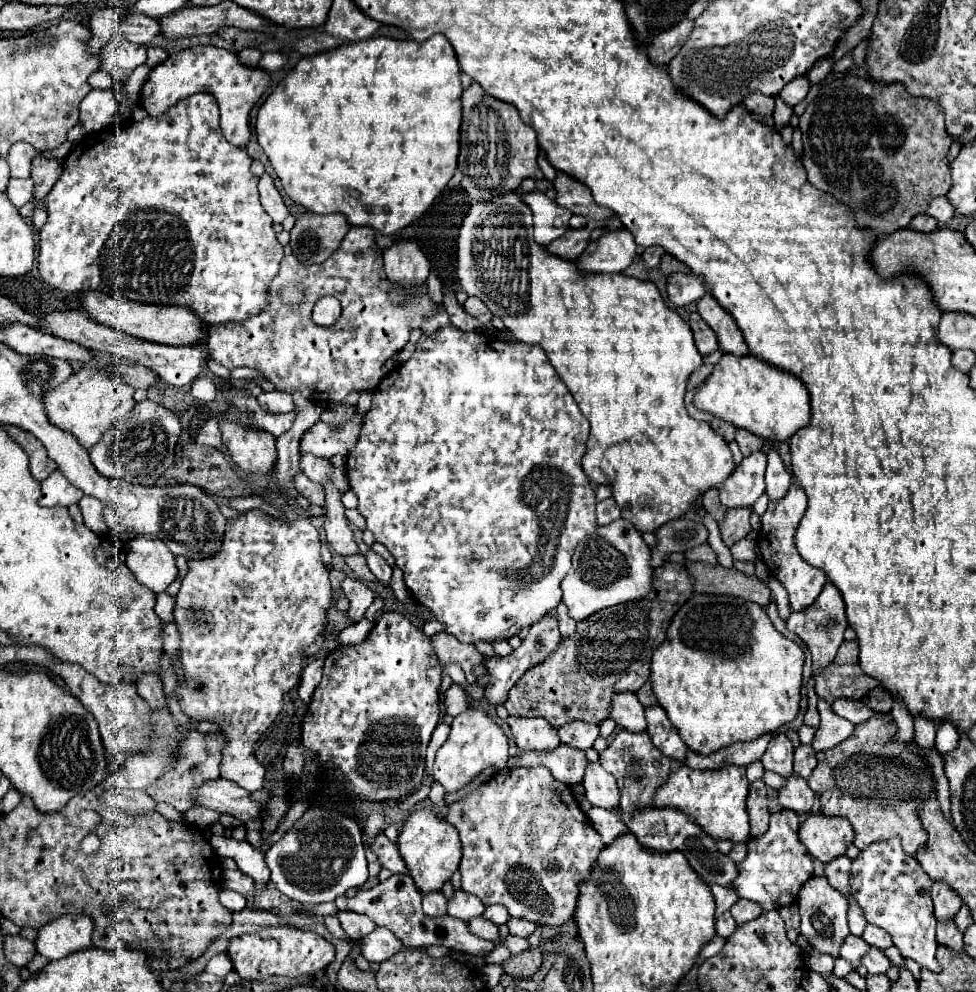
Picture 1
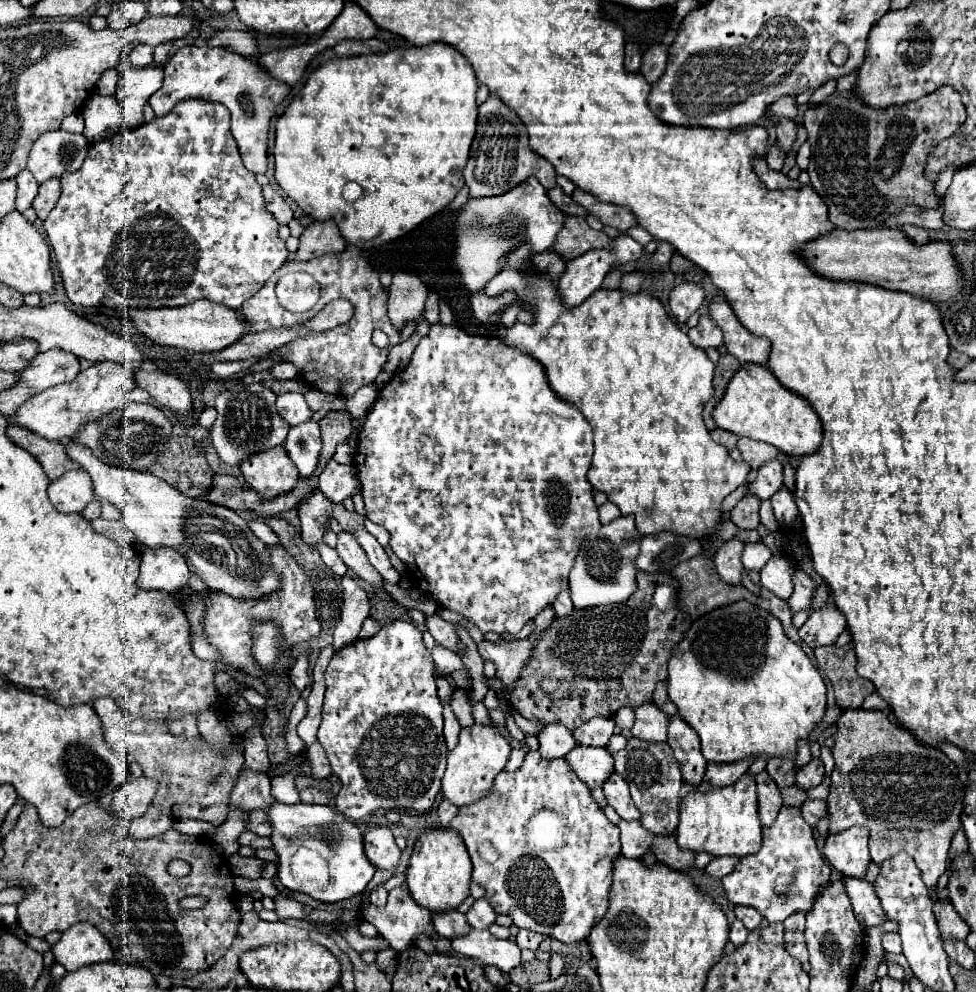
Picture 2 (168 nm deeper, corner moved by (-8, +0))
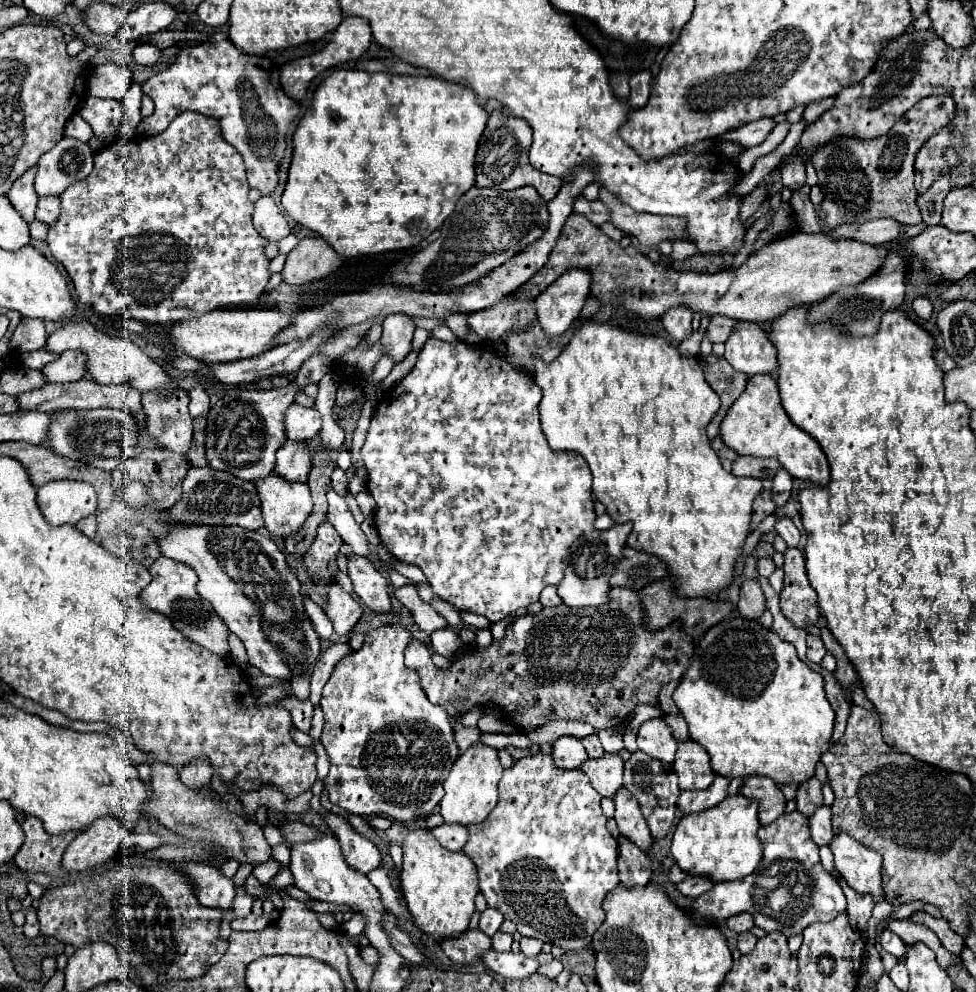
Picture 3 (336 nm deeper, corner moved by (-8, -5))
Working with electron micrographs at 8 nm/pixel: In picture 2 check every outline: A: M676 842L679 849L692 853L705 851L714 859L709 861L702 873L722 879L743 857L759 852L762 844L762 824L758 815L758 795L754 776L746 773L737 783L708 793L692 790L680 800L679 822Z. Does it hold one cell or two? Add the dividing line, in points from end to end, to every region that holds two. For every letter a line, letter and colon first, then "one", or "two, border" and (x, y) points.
A: two, border (714, 858), (728, 855), (740, 859)

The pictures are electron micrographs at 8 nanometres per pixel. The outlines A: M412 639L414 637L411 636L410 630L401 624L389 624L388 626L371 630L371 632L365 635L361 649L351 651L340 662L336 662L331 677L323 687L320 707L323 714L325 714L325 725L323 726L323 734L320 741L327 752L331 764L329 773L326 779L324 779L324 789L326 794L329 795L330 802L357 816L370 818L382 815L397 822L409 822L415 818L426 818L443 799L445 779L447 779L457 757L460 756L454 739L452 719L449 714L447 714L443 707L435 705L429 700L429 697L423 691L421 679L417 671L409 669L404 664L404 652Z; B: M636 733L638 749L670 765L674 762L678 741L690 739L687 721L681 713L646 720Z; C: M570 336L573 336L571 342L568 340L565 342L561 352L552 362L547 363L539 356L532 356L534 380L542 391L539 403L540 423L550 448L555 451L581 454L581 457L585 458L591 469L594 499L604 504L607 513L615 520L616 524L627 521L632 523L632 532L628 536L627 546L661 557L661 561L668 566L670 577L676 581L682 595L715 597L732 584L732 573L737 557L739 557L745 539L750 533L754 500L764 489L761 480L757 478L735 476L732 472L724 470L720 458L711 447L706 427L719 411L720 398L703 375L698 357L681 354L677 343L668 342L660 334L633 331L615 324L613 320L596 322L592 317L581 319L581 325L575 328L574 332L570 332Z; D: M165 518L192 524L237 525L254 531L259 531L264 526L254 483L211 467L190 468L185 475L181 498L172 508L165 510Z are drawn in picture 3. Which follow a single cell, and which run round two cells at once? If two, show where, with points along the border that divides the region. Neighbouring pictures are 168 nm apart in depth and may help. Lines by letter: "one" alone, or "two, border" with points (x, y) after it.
A: one
B: two, border (664, 715), (664, 721), (678, 740)
C: one
D: one

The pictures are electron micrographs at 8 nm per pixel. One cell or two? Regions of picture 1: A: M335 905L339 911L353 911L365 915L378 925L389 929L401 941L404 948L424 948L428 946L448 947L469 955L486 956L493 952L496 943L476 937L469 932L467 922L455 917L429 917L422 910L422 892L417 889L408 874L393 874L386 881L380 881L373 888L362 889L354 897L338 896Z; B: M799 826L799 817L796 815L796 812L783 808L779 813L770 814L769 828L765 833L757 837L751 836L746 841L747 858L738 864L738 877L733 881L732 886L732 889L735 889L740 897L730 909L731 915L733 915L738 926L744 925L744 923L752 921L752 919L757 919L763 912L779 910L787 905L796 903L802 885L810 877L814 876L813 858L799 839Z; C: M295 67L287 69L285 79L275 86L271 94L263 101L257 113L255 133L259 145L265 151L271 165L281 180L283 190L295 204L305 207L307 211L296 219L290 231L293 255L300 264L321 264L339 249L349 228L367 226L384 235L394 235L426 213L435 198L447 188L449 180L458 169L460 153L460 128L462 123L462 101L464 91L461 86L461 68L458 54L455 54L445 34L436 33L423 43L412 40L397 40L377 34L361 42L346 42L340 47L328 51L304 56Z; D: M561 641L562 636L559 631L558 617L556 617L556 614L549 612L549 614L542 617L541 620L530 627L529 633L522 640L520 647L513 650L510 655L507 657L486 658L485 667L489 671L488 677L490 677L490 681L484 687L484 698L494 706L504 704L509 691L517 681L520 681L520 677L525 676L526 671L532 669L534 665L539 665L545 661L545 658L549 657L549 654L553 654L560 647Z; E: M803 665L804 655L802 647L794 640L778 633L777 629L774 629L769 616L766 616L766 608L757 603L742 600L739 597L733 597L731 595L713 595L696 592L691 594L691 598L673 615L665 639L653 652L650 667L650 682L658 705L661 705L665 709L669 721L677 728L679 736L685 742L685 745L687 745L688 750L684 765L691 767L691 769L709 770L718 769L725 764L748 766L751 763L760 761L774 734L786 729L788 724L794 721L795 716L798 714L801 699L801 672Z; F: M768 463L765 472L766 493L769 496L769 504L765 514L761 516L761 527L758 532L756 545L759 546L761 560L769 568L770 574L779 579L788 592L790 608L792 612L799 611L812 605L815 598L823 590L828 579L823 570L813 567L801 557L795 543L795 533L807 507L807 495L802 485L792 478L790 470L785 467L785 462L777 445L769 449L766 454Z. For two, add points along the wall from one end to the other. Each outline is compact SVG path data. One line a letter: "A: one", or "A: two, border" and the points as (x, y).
A: one
B: two, border (740, 898), (752, 900), (764, 911)
C: two, border (307, 210), (320, 213), (341, 212), (352, 225)
D: one
E: two, border (773, 734), (765, 732), (752, 740), (732, 742), (706, 755), (692, 749), (688, 750)
F: two, border (793, 479), (782, 496), (769, 500)

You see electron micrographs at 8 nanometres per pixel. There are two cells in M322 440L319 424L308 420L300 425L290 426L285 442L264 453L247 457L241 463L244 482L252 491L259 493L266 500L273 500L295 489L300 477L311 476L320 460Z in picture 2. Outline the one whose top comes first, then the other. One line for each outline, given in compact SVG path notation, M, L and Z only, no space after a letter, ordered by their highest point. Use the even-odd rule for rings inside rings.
M308 420L306 423L290 426L283 448L297 467L300 477L309 478L317 468L322 450L318 422Z
M282 445L247 457L241 463L244 482L266 500L273 500L295 489L300 475Z

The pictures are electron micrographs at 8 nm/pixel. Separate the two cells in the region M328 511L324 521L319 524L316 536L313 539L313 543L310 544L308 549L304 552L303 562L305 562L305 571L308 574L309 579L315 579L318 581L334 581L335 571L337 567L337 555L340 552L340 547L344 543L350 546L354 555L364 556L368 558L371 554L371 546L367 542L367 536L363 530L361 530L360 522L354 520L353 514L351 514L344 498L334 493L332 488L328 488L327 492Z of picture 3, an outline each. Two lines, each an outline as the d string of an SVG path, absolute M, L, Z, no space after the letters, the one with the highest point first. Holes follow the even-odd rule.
M332 488L327 492L328 511L326 519L337 529L344 543L350 546L354 555L368 558L371 554L371 546L367 542L367 536L361 530L360 522L354 520L344 498L334 493Z
M329 519L321 521L313 543L304 552L303 562L309 579L334 581L337 567L337 555L343 545L343 539Z

